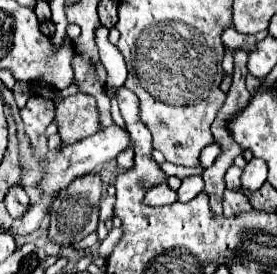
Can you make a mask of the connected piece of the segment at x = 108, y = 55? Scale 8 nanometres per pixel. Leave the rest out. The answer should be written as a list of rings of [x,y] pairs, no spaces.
[[[98,27],[96,29],[96,43],[98,43],[98,49],[100,49],[100,61],[102,61],[102,65],[104,65],[106,73],[108,73],[106,87],[114,93],[126,81],[124,59],[118,53],[118,49],[108,41],[108,29],[106,27]]]

